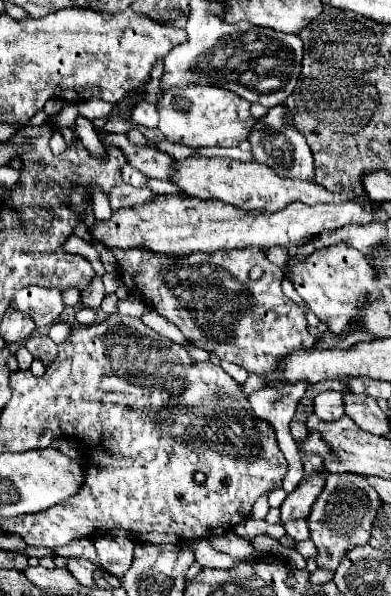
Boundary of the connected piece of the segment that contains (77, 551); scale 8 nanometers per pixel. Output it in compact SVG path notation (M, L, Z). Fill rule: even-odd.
M82 537L82 539L74 539L72 543L68 543L68 545L64 545L64 547L58 547L56 549L56 555L60 555L60 557L76 557L76 558L84 558L92 561L98 569L94 572L93 578L98 579L104 571L104 567L100 565L100 562L97 558L97 553L94 551L94 545L92 545L92 541L88 539L88 537Z

